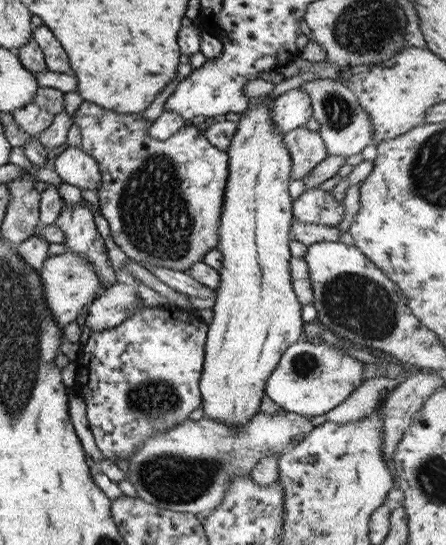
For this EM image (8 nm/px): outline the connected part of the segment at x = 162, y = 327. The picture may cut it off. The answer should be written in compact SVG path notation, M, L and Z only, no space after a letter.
M142 307L138 309L136 314L128 316L124 322L116 325L116 327L111 327L111 329L106 331L91 333L91 336L86 339L86 343L80 347L77 358L74 360L77 366L75 385L80 387L80 397L82 397L85 403L85 417L88 422L88 429L90 429L93 435L96 447L102 452L102 456L104 456L103 459L115 460L118 458L127 460L140 448L140 444L142 444L147 437L152 437L157 433L164 433L169 427L174 427L177 423L186 421L188 415L190 415L194 409L201 407L201 393L198 388L198 381L202 372L206 333L207 325L205 325L203 321L192 319L190 313L186 313L184 309L183 311L178 311L178 309Z

